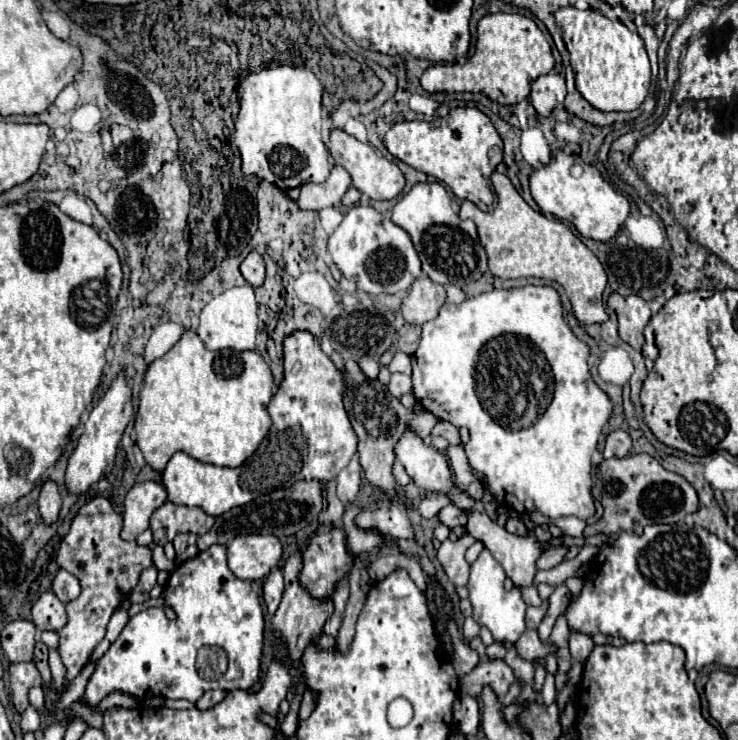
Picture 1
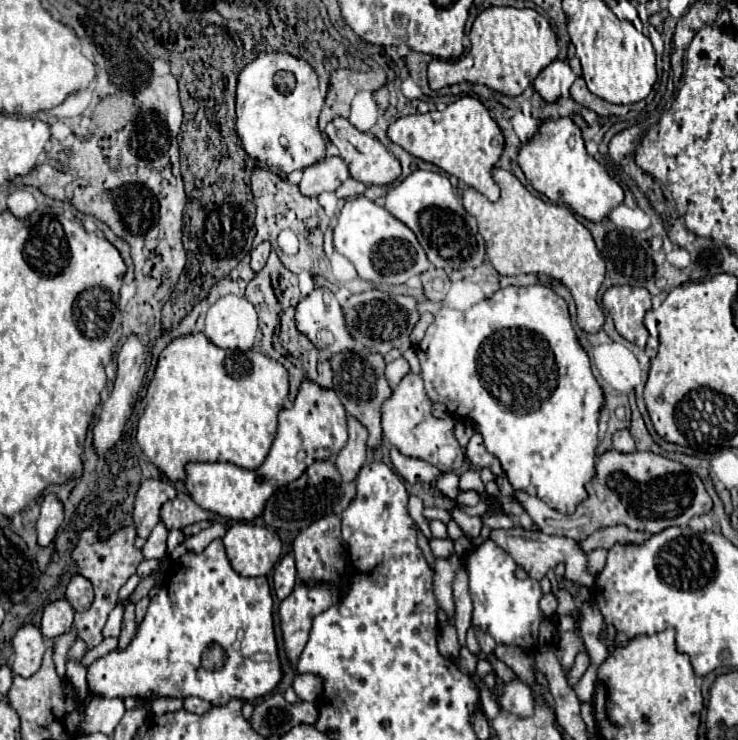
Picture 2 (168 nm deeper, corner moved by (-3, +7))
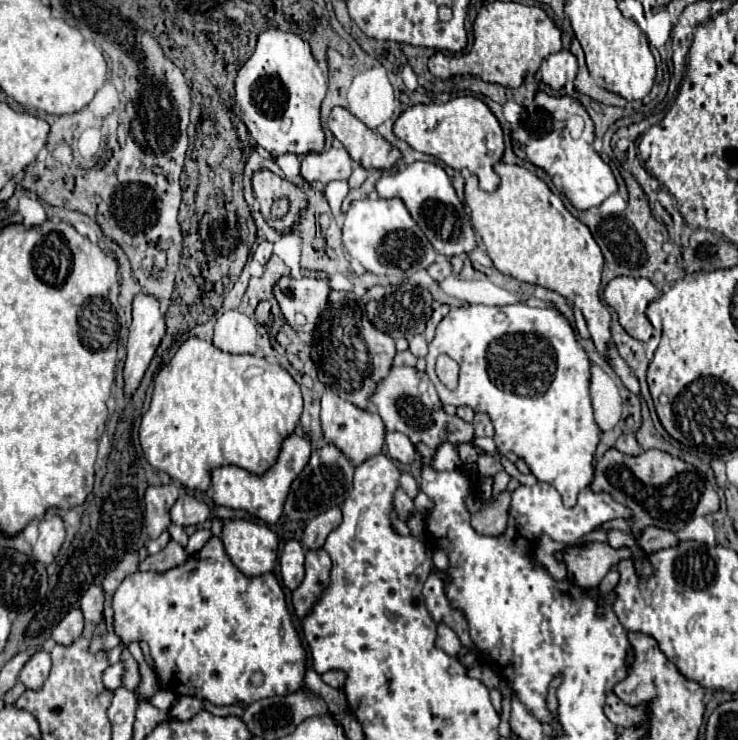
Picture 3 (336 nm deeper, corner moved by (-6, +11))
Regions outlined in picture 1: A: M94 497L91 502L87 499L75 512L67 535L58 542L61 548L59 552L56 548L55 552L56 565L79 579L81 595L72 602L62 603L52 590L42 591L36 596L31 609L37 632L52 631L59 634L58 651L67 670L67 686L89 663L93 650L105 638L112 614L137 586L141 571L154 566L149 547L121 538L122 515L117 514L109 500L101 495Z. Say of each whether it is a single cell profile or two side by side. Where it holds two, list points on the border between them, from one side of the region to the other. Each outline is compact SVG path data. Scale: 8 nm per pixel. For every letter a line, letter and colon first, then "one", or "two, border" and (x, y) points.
A: two, border (66, 603), (67, 621), (57, 631)

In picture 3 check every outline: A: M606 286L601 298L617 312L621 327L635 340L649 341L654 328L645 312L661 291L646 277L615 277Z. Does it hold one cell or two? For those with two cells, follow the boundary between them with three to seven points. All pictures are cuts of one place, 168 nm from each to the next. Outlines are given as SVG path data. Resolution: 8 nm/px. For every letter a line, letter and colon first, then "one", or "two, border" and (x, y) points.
A: one

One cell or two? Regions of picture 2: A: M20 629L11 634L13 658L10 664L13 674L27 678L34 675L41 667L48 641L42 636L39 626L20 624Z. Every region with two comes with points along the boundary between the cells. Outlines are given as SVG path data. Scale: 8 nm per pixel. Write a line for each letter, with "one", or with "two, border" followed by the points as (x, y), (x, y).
A: one

